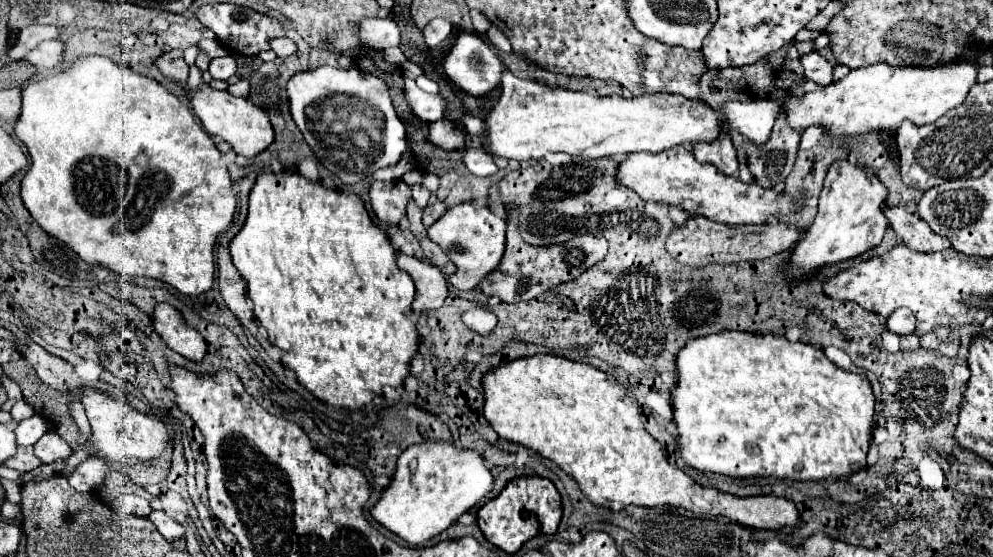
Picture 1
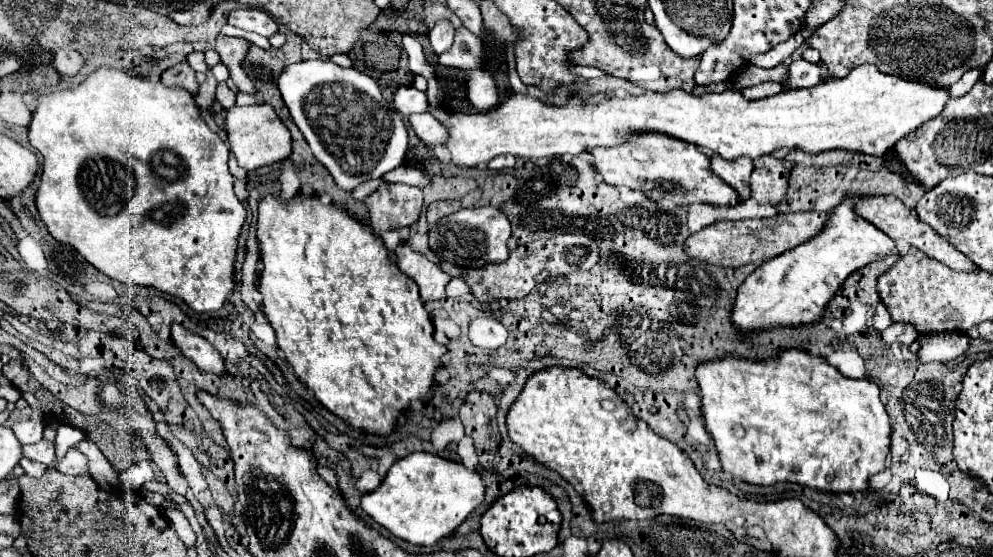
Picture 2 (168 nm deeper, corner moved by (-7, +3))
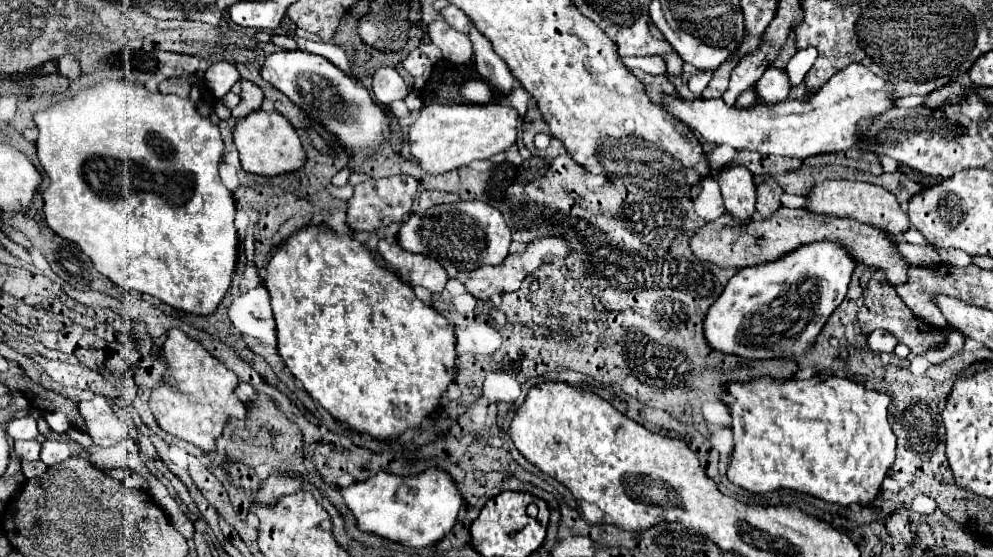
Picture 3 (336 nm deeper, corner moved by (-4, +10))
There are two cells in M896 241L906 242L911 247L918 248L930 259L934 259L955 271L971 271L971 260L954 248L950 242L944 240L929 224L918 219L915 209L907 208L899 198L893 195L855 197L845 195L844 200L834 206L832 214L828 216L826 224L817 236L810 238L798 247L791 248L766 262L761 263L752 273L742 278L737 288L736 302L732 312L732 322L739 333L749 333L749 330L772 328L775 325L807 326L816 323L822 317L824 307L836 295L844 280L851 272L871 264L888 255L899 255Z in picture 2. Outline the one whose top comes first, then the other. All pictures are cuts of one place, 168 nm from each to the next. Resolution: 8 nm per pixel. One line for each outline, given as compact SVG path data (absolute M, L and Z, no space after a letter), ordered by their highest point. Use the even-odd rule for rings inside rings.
M845 195L844 200L834 206L826 224L817 236L810 238L798 247L791 248L766 262L761 263L752 273L742 278L737 288L736 302L732 312L732 322L739 333L749 333L749 330L772 328L775 325L807 326L816 323L822 317L824 307L836 295L844 280L851 272L871 264L888 255L899 255L896 241L864 219L855 211L857 197Z
M893 195L859 197L856 201L855 211L868 222L872 222L879 230L882 230L889 238L898 242L906 242L911 247L918 248L930 259L934 259L946 267L955 271L971 271L973 266L971 260L954 248L950 242L944 240L938 232L934 231L929 224L918 219L915 209L907 208L899 198Z

